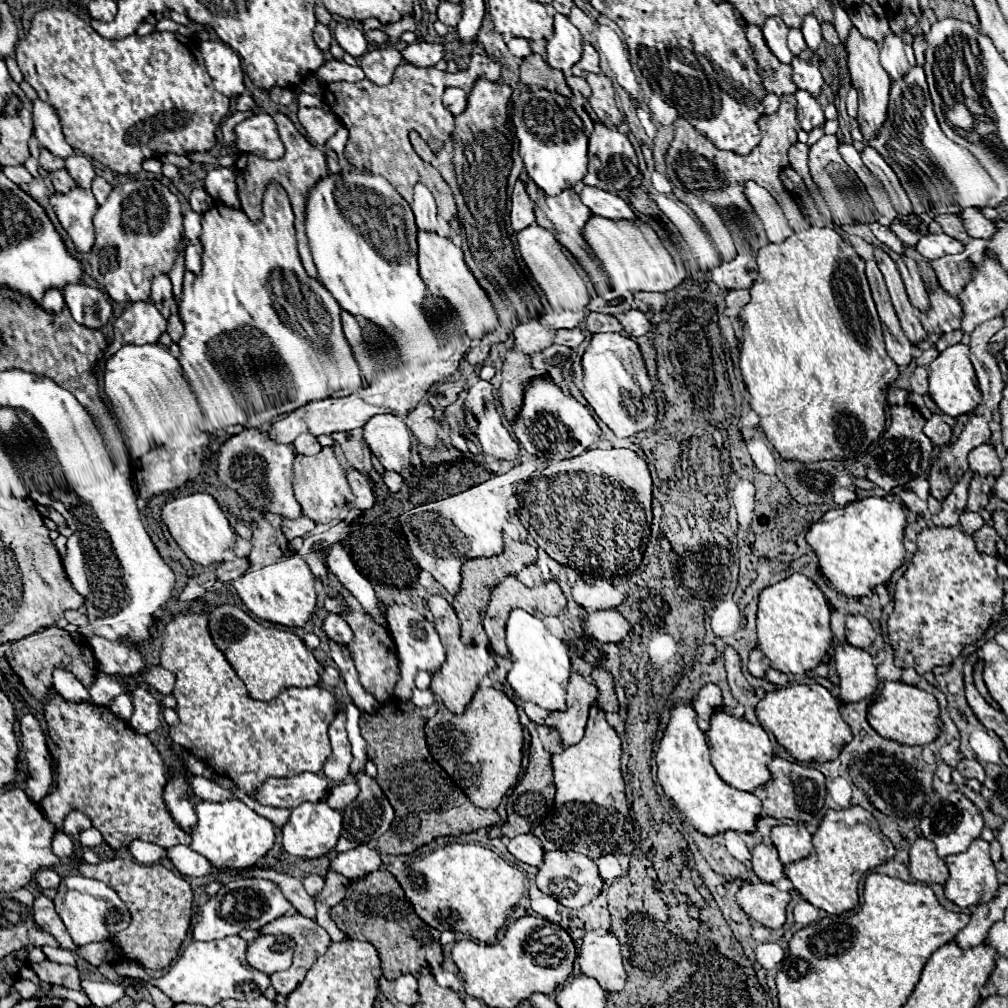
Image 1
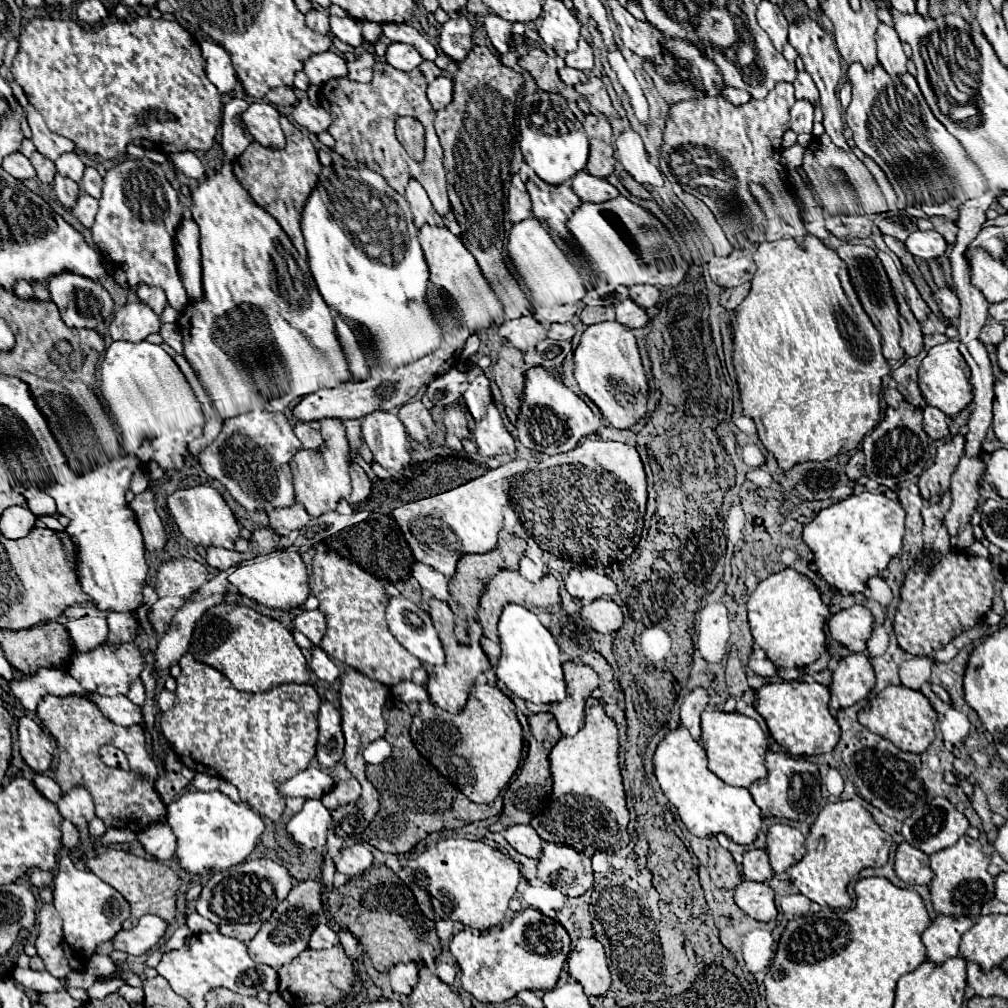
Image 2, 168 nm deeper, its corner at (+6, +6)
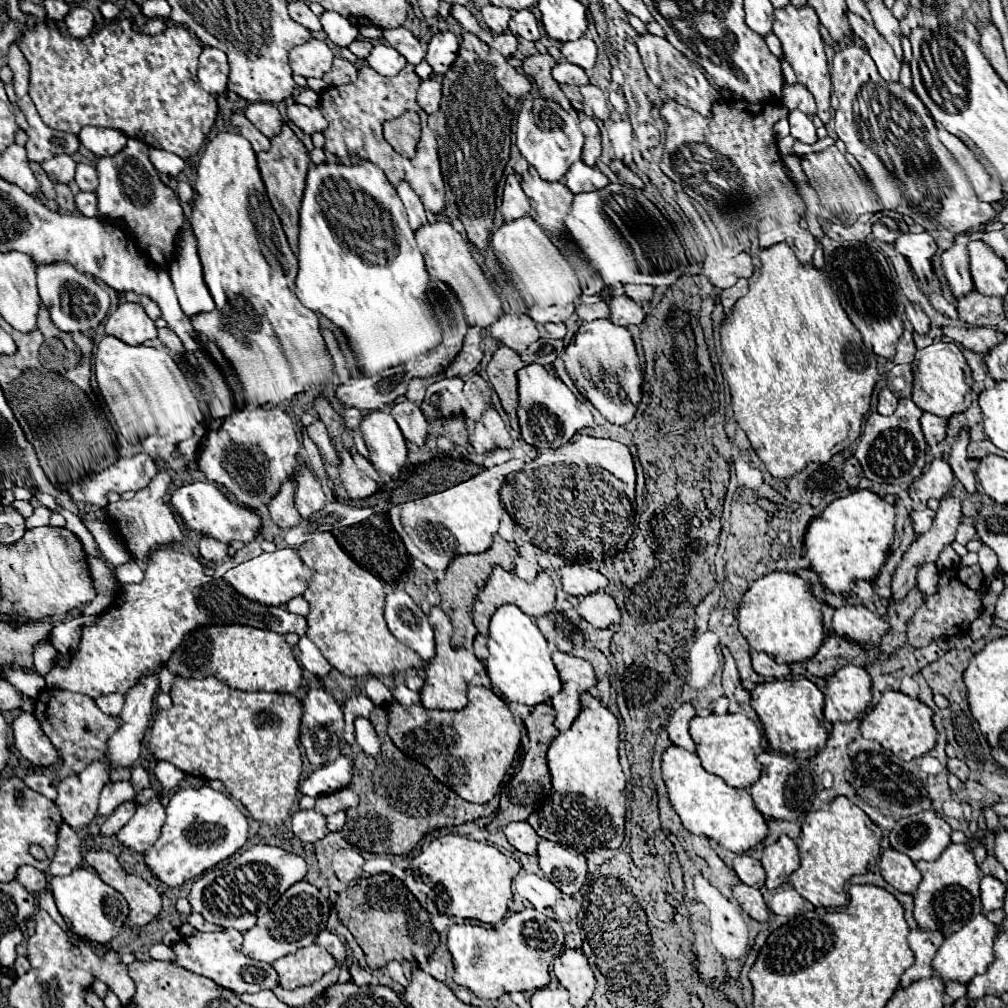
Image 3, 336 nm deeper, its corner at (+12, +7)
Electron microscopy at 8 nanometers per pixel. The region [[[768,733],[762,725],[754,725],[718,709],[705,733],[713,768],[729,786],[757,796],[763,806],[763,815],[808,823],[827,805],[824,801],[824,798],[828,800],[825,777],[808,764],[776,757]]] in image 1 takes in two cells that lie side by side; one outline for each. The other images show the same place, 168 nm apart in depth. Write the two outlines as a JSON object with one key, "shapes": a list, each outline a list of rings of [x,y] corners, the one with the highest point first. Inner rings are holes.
{"shapes":[[[[722,708],[714,713],[705,735],[713,768],[723,782],[738,790],[754,793],[756,788],[770,780],[768,765],[775,758],[775,753],[768,733],[762,725],[727,714]]],[[[776,757],[770,761],[768,768],[771,777],[766,784],[754,790],[754,795],[761,800],[763,815],[777,818],[778,820],[790,819],[795,822],[808,823],[813,820],[816,813],[827,805],[824,798],[828,800],[825,777],[822,772],[812,768],[808,764],[789,762]]]]}

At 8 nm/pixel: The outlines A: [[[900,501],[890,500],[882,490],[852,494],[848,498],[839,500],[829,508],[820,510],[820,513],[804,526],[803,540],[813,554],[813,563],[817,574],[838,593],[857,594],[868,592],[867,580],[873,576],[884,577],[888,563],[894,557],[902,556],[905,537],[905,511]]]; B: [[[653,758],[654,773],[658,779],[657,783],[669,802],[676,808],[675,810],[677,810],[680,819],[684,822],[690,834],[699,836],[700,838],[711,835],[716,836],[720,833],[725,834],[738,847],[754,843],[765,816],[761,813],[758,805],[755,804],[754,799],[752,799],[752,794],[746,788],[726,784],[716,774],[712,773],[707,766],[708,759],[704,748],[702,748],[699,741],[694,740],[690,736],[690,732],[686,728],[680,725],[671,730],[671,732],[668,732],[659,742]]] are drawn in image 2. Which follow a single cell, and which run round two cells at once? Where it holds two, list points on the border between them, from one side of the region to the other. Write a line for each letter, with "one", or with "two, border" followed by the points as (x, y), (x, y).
A: one
B: one

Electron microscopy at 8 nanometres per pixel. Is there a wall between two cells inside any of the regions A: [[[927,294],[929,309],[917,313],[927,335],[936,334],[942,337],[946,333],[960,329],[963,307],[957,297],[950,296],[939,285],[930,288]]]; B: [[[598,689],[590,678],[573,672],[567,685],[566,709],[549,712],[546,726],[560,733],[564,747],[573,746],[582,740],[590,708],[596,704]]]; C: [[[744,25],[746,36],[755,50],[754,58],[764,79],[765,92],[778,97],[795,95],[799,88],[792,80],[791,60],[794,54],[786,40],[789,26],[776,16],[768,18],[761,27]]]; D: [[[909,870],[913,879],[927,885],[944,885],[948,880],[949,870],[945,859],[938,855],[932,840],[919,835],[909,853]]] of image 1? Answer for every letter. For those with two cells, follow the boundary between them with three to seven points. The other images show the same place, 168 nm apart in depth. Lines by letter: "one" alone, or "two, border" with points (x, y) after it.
A: one
B: one
C: two, border (761, 27), (761, 34), (766, 46), (781, 61), (790, 64)
D: one

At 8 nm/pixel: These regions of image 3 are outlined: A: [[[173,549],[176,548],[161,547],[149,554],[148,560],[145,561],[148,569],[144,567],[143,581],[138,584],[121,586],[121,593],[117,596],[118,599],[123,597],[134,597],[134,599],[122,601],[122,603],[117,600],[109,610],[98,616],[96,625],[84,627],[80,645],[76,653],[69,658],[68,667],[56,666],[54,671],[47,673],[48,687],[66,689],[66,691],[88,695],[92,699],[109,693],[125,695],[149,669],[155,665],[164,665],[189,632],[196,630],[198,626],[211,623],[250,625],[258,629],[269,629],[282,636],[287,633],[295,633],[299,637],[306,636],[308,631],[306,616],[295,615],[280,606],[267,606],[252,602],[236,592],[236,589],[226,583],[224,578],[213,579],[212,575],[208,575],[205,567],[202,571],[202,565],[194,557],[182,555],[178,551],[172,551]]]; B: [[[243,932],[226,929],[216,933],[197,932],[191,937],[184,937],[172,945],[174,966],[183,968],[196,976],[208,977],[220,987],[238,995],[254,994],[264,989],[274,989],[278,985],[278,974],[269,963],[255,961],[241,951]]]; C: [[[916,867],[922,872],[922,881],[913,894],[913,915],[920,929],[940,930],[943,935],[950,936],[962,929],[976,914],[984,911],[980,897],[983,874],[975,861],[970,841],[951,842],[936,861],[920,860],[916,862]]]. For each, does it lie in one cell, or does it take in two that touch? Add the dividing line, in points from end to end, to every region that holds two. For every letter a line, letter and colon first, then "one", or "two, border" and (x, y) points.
A: one
B: one
C: one

